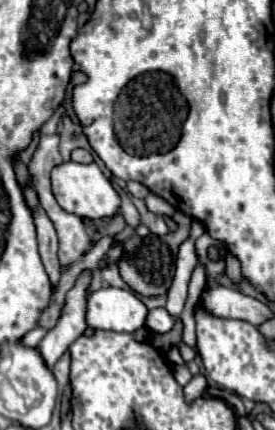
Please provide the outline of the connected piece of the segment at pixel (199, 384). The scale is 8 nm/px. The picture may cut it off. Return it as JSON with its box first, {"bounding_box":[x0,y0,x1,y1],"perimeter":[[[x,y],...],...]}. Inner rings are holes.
{"bounding_box":[185,375,207,401],"perimeter":[[[195,375],[187,385],[185,385],[185,399],[187,401],[193,401],[197,397],[201,397],[207,389],[207,381],[203,375]]]}

